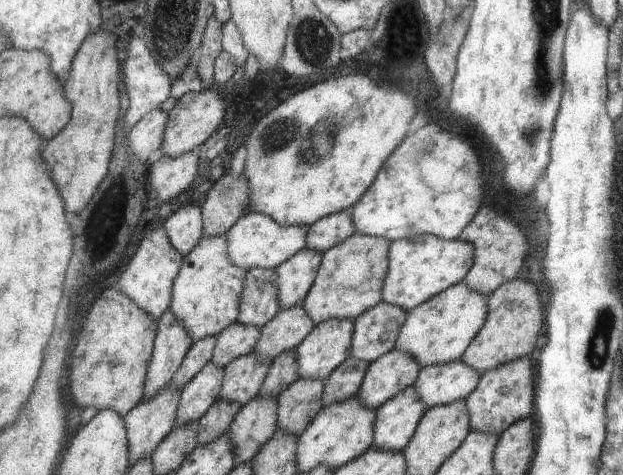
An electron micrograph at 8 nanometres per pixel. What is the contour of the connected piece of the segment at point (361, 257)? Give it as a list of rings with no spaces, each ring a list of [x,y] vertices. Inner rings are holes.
[[[355,233],[347,241],[335,245],[323,255],[323,264],[316,275],[315,284],[311,287],[307,299],[304,301],[303,311],[309,315],[314,325],[324,324],[325,321],[336,319],[356,320],[361,313],[383,301],[384,282],[387,280],[390,263],[388,257],[391,243],[385,237],[375,237]]]

